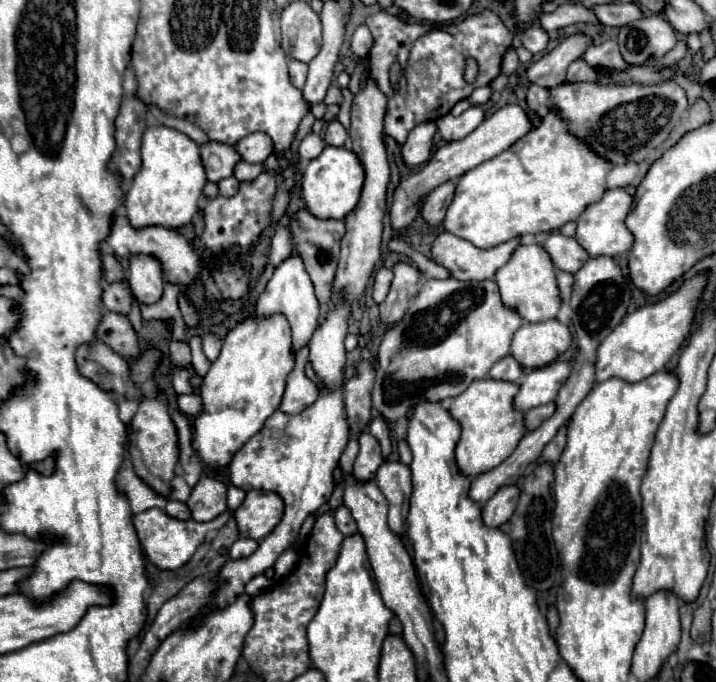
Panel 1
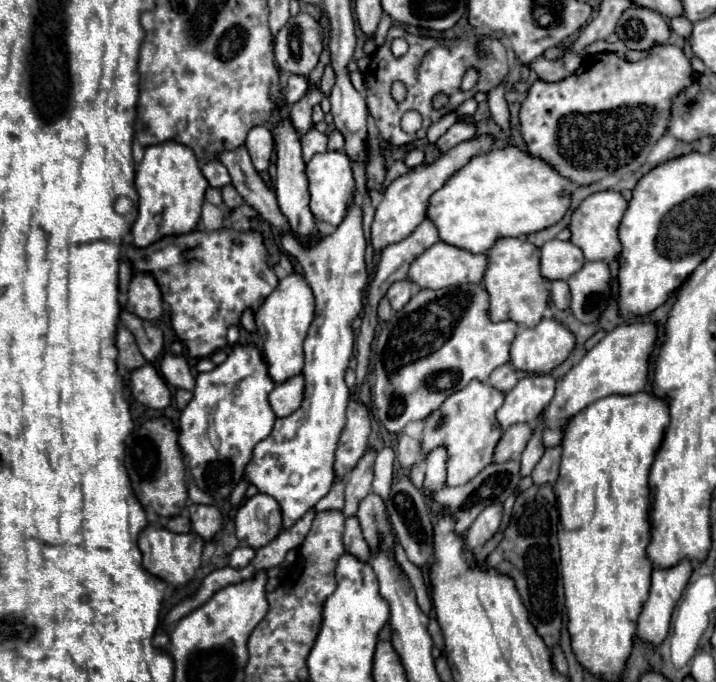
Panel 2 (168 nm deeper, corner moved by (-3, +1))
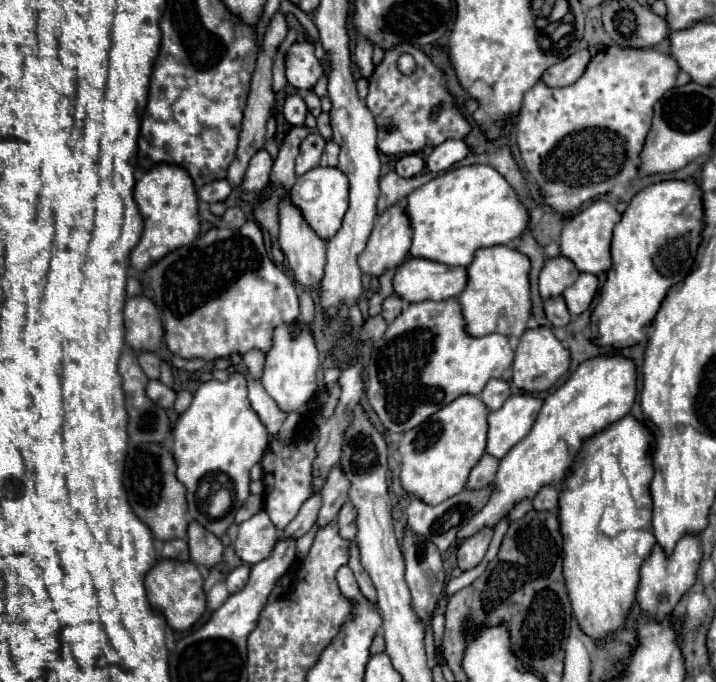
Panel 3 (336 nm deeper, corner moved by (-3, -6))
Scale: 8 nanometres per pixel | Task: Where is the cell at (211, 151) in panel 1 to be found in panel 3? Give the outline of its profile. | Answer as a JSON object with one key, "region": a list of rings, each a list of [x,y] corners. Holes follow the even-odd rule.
{"region":[[[220,179],[220,181],[212,181],[208,185],[204,185],[198,195],[200,195],[200,201],[204,203],[216,203],[216,201],[224,201],[228,195],[230,195],[232,187],[226,179]]]}

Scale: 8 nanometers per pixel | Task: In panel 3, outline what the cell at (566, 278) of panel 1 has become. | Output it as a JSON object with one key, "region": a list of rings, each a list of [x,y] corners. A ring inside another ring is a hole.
{"region":[[[562,297],[548,299],[544,303],[544,313],[546,313],[546,319],[552,323],[554,329],[566,327],[568,321],[570,321],[570,313],[568,313],[568,307],[566,307],[566,303],[564,303]]]}

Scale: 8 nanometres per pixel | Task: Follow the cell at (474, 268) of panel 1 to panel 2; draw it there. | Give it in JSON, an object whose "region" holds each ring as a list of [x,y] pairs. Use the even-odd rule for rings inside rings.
{"region":[[[436,242],[432,248],[428,248],[422,256],[412,262],[408,270],[408,278],[418,284],[420,288],[446,288],[446,286],[458,286],[466,282],[480,282],[480,276],[484,276],[484,268],[488,268],[488,256],[486,254],[474,254],[464,248],[452,246],[448,242]]]}

